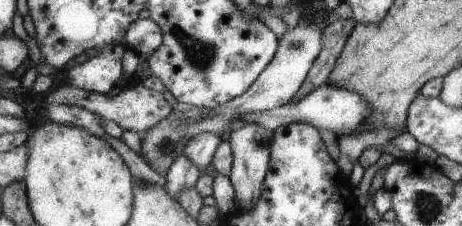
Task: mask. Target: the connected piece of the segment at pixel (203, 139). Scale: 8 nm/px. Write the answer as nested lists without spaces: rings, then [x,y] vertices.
[[[200,132],[185,145],[184,151],[186,158],[192,162],[200,172],[211,170],[214,153],[220,148],[222,137],[212,132]]]

